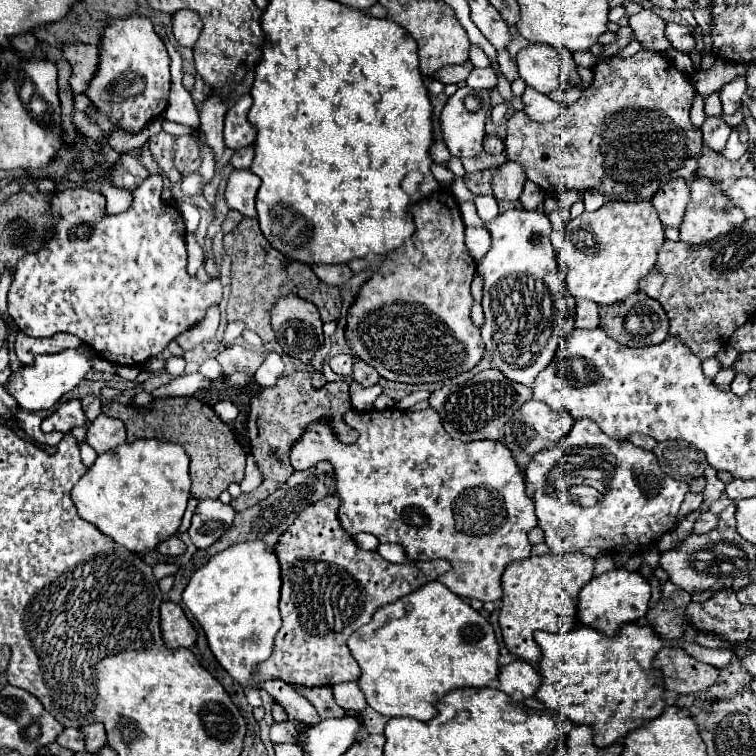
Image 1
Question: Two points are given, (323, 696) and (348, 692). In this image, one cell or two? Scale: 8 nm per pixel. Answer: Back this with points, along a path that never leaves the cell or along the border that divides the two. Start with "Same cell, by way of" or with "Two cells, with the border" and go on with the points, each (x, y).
Two cells, with the border (333, 688), (333, 699), (335, 699), (335, 701), (339, 704), (339, 707), (342, 707), (344, 713)

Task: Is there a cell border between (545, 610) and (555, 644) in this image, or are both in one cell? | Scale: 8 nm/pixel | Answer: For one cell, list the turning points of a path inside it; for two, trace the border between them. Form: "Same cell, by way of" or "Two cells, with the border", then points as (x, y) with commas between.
Two cells, with the border (538, 662), (541, 660), (542, 655), (540, 647), (534, 638), (535, 631), (543, 630), (563, 634), (573, 631), (578, 625)

